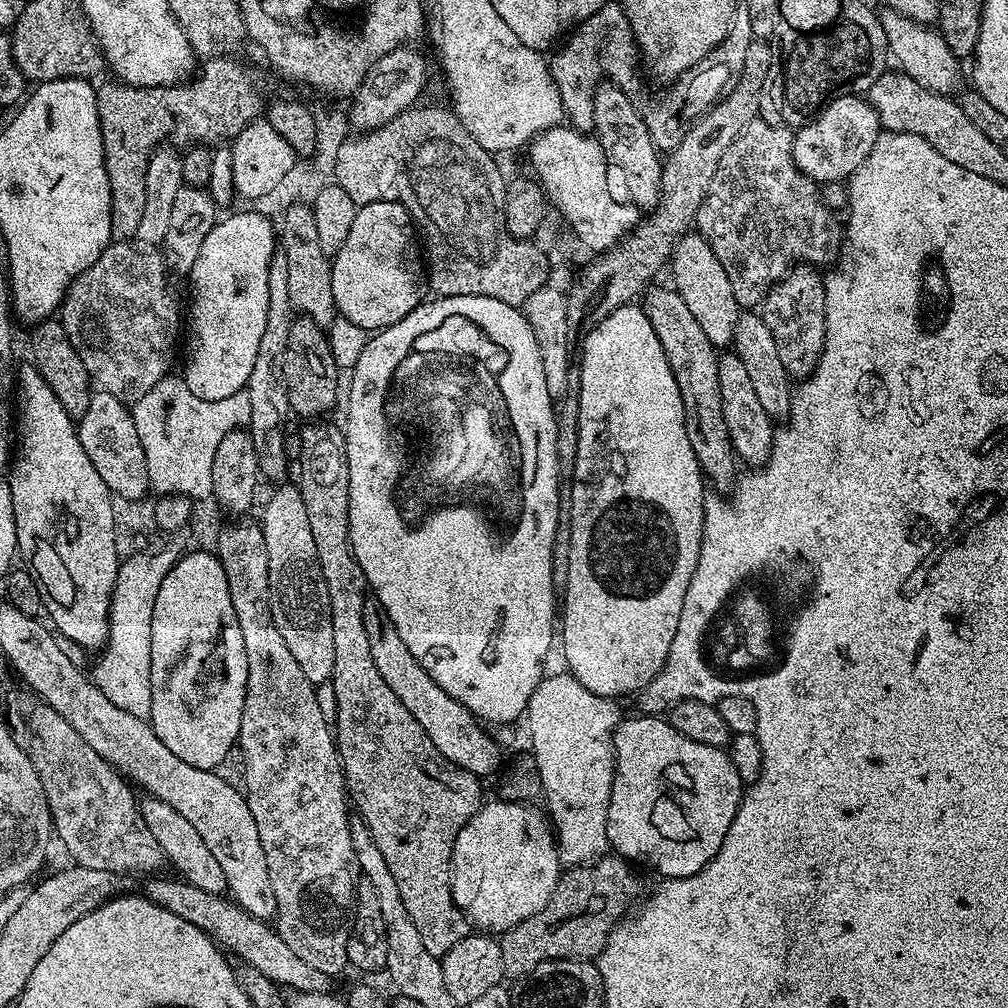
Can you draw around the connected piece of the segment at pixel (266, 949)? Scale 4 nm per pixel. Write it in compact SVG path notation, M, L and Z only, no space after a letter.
M152 876L147 879L149 881L144 889L147 899L176 914L183 921L201 928L219 944L221 949L227 950L233 957L236 955L238 959L244 960L240 962L247 967L264 974L278 986L292 988L291 991L295 993L326 993L328 995L333 993L332 986L335 982L333 975L322 972L317 963L311 964L306 957L299 956L296 953L297 949L288 945L286 940L278 938L269 925L254 918L239 905L233 904L221 895L215 896L206 890L198 890L198 886L180 878L170 880L160 877L162 876Z

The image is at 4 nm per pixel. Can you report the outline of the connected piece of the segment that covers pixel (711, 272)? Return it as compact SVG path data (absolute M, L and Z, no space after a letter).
M685 240L679 248L673 248L672 261L676 264L676 280L680 281L680 292L688 300L690 314L694 314L694 322L702 326L706 334L720 334L724 328L736 328L742 306L734 298L734 286L726 278L726 270L722 262L714 254L707 240Z

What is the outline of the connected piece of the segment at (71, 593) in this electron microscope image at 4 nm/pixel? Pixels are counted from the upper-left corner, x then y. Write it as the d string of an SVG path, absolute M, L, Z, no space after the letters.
M27 362L18 368L18 447L14 452L14 459L11 461L10 469L12 468L12 476L7 477L8 489L10 490L10 498L12 499L12 509L14 510L14 526L16 527L16 534L20 538L20 543L24 545L24 550L27 553L24 557L23 563L28 562L35 564L34 571L31 575L35 577L35 583L39 586L42 594L52 594L50 598L50 607L46 610L54 610L54 612L46 612L47 619L49 621L53 618L62 620L62 616L68 616L64 614L64 610L92 610L92 618L94 620L102 620L100 614L102 612L108 612L104 606L100 606L100 602L112 602L112 591L116 585L116 575L120 569L121 557L116 555L115 542L114 542L114 517L111 510L111 498L113 494L109 492L106 484L102 482L101 475L98 471L94 470L94 465L90 462L90 458L87 457L86 452L82 448L82 442L79 441L79 434L77 432L77 425L74 420L69 416L68 412L63 408L62 402L58 400L58 395L54 394L54 390L47 385L46 379L36 368L32 362Z

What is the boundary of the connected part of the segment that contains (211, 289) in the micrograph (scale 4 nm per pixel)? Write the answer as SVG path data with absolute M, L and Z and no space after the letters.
M236 212L233 216L217 219L215 226L206 234L206 242L202 242L202 250L198 250L198 259L190 273L192 280L192 309L186 312L186 340L188 336L188 361L184 364L182 379L190 390L190 394L200 392L200 396L225 396L238 394L248 387L248 379L254 370L254 358L258 358L258 342L262 342L262 334L266 332L266 310L270 306L270 272L272 255L278 250L278 232L260 212Z

